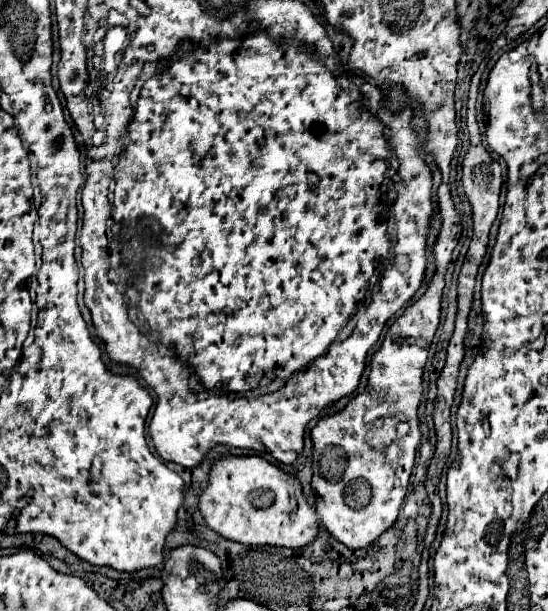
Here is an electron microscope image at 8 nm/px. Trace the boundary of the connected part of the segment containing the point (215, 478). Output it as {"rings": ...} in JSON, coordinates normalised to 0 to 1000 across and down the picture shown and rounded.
{"rings":[[[405,745],[401,751],[394,751],[380,777],[380,797],[365,810],[361,833],[387,869],[394,869],[416,885],[445,892],[500,892],[547,899],[580,876],[577,836],[558,823],[544,784],[536,777],[522,777],[515,768],[489,758],[474,745]]]}

